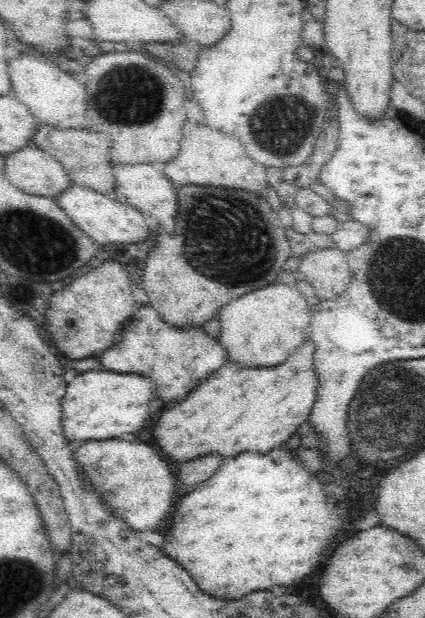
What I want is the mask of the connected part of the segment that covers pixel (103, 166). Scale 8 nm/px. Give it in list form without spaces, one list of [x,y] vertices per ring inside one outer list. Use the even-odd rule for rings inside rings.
[[[50,125],[37,127],[32,137],[31,145],[52,155],[61,166],[66,169],[70,183],[79,184],[97,191],[97,193],[111,195],[116,184],[112,167],[115,163],[108,157],[108,149],[112,139],[95,129],[69,128],[62,130]]]

